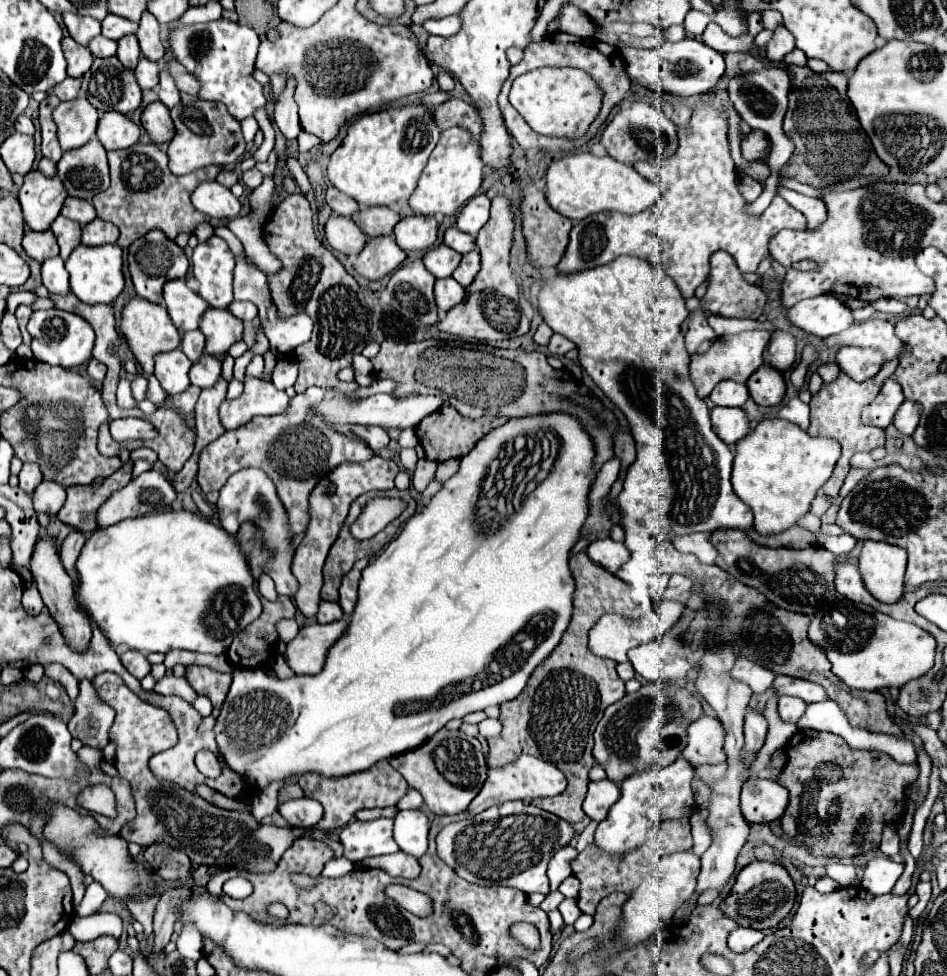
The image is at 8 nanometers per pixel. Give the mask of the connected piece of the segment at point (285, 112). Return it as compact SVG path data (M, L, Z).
M293 80L287 82L285 92L281 94L279 102L275 104L275 122L281 130L281 134L287 138L287 142L297 140L297 134L301 132L301 122L299 122L299 114L297 114L297 104L293 100Z

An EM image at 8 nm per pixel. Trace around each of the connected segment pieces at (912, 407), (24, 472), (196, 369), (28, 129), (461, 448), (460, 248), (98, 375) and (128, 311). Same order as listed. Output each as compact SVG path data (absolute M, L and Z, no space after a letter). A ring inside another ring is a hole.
M905 400L905 402L899 406L893 424L897 426L899 432L911 436L913 430L917 428L917 422L919 422L919 420L921 420L921 406L919 406L917 402Z
M23 462L23 468L19 472L19 488L25 490L27 494L31 494L41 480L43 480L43 476L41 476L39 466L35 462Z
M203 354L201 362L195 362L189 370L191 384L199 388L211 388L217 382L219 374L221 374L221 362L211 354Z
M21 114L21 116L17 118L17 122L15 122L15 130L21 132L21 134L35 134L35 126L33 126L31 118L25 116L25 114Z
M443 404L441 410L437 410L431 416L421 420L421 424L417 426L417 438L419 438L421 446L425 448L425 456L429 460L443 462L449 458L465 456L489 430L493 430L495 426L501 426L505 422L507 422L507 418L489 418L489 416L481 416L477 420L471 420L471 418L461 416L457 410L453 410L453 406Z
M451 226L451 228L445 230L445 244L449 248L453 248L455 252L459 252L459 254L467 254L475 248L475 238L461 232L461 230L457 230L455 226Z
M95 358L89 362L89 368L87 368L87 372L89 372L89 376L93 378L93 380L103 380L105 378L105 372L107 372L107 366L103 364L103 362L97 362Z
M139 296L131 298L125 306L123 306L123 312L121 312L121 320L119 320L119 326L121 326L121 332L123 336L127 338L127 344L133 352L133 356L137 358L137 362L141 364L143 372L149 376L153 374L153 356L159 354L159 352L169 352L169 350L175 350L179 348L181 344L181 336L179 336L179 330L173 326L169 314L167 314L167 308L161 306L161 304L153 304L149 300L143 300Z

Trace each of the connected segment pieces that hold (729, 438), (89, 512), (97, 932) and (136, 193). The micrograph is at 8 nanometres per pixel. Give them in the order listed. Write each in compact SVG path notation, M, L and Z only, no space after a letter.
M713 408L711 426L725 444L735 444L749 432L747 414L741 408Z
M127 460L115 474L105 478L97 488L93 486L67 488L65 506L57 512L57 518L77 532L83 532L87 536L93 534L97 530L97 522L95 522L97 508L109 498L111 492L123 488L131 480L131 470L133 470L133 462Z
M95 912L85 918L73 918L73 922L69 924L69 932L79 942L89 942L103 934L119 938L121 936L121 918L117 914Z
M141 142L125 150L107 152L107 158L111 166L111 186L93 198L93 206L101 220L109 220L119 228L121 236L117 244L121 248L129 248L133 240L145 236L153 228L163 230L171 240L175 240L179 232L193 232L199 222L209 220L209 216L201 214L191 204L191 192L199 182L215 180L221 166L205 166L185 176L175 176L167 168L167 154L157 144Z

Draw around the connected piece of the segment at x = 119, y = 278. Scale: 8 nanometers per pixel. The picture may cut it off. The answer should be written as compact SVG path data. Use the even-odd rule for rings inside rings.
M79 244L73 254L65 260L65 268L71 274L71 292L89 304L111 304L123 290L123 260L121 248L117 244L103 244L103 246L85 246Z

